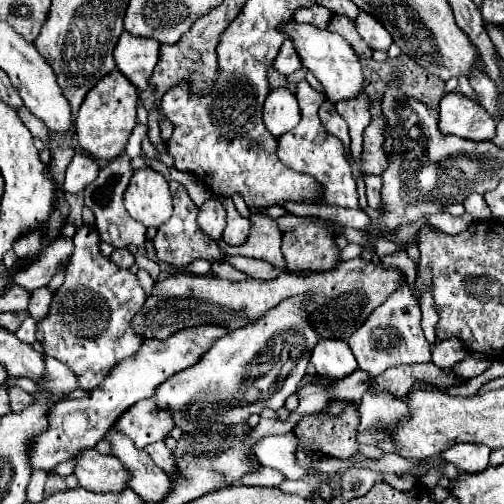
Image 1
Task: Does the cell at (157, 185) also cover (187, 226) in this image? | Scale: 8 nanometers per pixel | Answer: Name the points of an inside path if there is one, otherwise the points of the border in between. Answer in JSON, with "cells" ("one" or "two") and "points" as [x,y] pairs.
{"cells":"two","points":[[157,228],[159,228],[161,224],[164,224],[167,220],[169,220],[173,213],[173,201],[169,190],[168,182]]}

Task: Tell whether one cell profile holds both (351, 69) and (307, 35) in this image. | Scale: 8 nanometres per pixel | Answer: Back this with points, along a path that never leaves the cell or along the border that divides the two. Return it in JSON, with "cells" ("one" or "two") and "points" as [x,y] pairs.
{"cells":"one","points":[[331,53]]}

